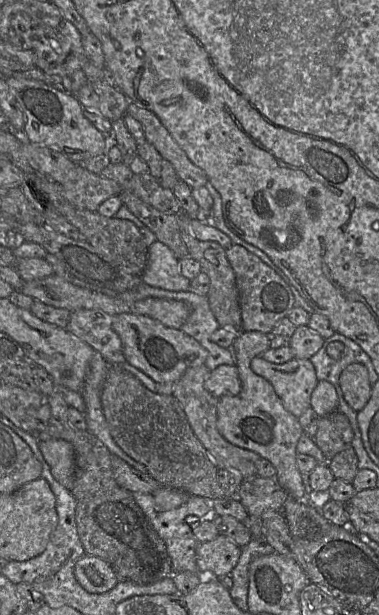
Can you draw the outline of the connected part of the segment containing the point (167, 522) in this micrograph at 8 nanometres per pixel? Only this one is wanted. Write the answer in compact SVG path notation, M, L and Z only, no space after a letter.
M132 492L132 494L135 502L148 518L153 529L165 543L167 553L171 560L173 573L200 573L196 563L196 549L199 542L193 534L193 527L203 519L211 517L213 513L213 503L209 499L200 496L191 496L186 503L178 508L158 512L155 510L153 494L140 492Z

